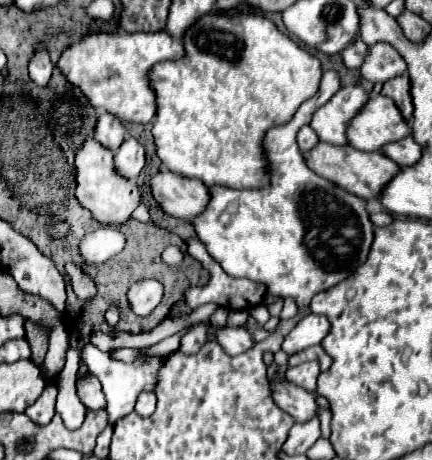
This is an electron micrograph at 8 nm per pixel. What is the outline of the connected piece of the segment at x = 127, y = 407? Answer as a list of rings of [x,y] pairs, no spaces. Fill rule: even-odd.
[[[88,344],[84,350],[82,350],[82,360],[88,364],[88,370],[100,380],[102,384],[102,392],[106,396],[106,410],[110,414],[110,424],[118,418],[118,416],[124,416],[124,414],[130,414],[134,410],[134,404],[138,400],[138,396],[142,392],[154,392],[156,390],[156,384],[158,384],[158,370],[162,368],[166,356],[158,356],[158,358],[152,358],[152,360],[144,360],[144,362],[132,362],[132,364],[126,364],[126,362],[120,362],[120,360],[114,360],[110,358],[108,352],[102,352],[98,350],[94,344]]]

